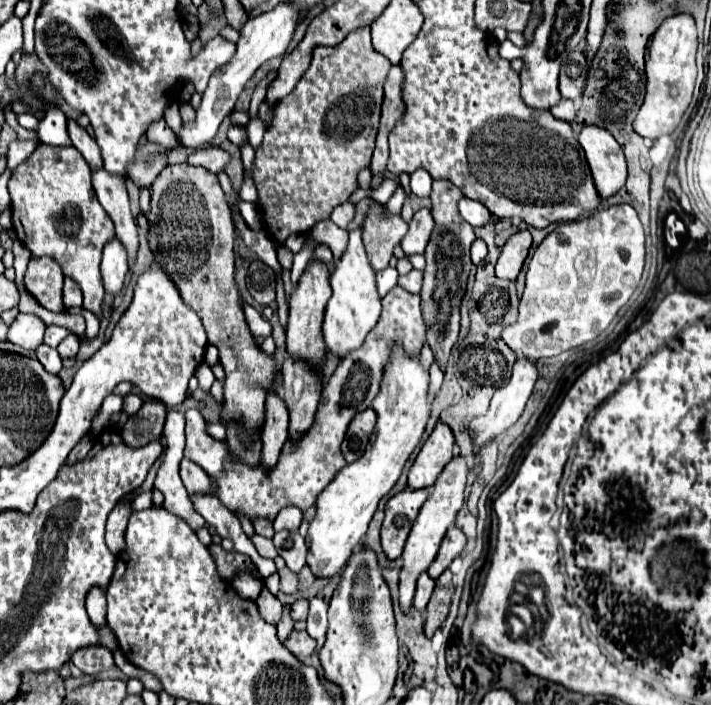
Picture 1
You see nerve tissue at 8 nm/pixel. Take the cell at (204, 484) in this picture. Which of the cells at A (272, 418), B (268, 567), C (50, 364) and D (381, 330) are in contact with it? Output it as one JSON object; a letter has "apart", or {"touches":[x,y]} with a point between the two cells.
{"A":"apart","B":{"touches":[201,493]},"C":"apart","D":{"touches":[198,465]}}

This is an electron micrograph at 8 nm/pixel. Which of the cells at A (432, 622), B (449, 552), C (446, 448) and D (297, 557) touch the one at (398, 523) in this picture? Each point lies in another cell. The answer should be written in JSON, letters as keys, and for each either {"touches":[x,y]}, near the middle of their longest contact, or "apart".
{"A":"apart","B":"apart","C":{"touches":[418,488]},"D":"apart"}

